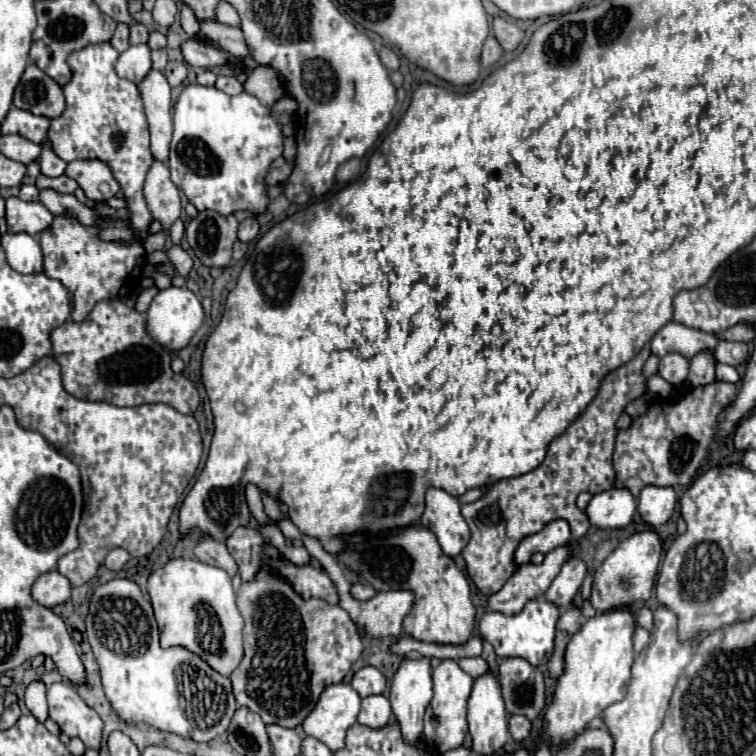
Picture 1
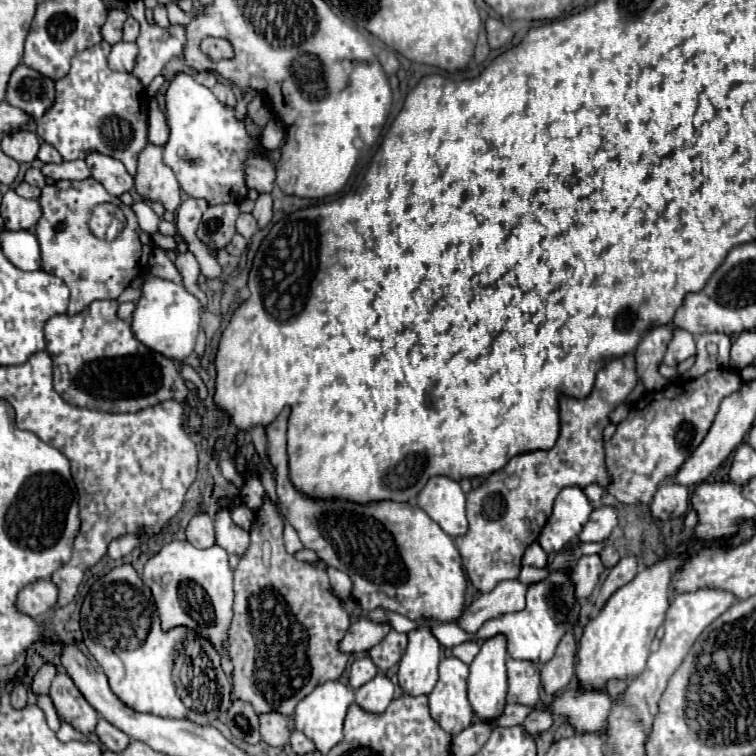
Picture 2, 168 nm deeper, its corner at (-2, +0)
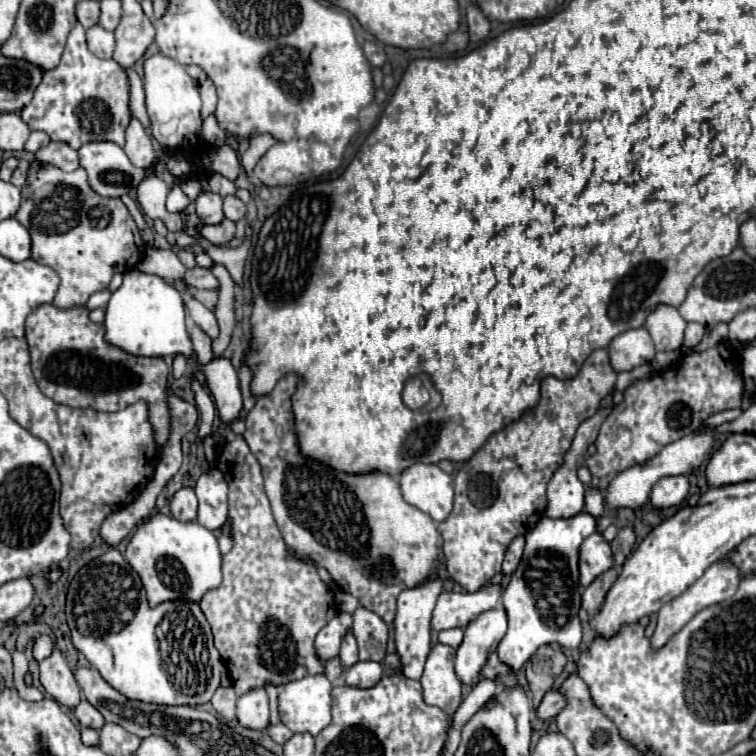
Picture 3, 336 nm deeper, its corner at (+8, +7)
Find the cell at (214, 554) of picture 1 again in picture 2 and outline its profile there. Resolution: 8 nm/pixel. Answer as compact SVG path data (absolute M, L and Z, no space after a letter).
M204 513L192 517L192 521L188 523L188 529L186 529L186 537L188 537L188 541L194 547L200 547L200 549L216 545L216 535L214 535L212 519L208 515L204 515Z

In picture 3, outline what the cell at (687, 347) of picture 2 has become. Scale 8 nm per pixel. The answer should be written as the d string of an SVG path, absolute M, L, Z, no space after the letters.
M658 304L644 322L644 328L650 332L656 350L678 350L684 340L686 320L674 306Z

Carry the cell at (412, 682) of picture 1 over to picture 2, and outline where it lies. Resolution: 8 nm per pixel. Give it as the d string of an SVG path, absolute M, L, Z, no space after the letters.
M424 625L408 633L408 649L398 663L398 685L406 695L430 695L438 683L440 643Z

